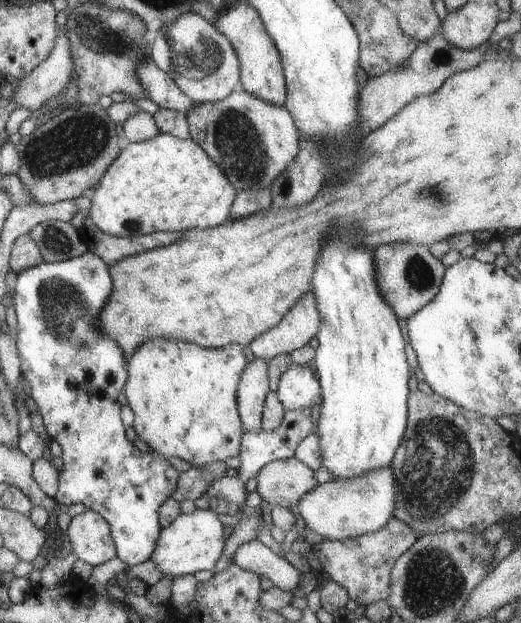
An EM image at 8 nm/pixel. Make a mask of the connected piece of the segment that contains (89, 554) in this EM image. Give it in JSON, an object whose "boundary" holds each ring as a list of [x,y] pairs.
{"boundary":[[[86,509],[71,517],[63,535],[68,536],[72,553],[90,565],[97,566],[117,557],[110,525],[95,511]]]}

